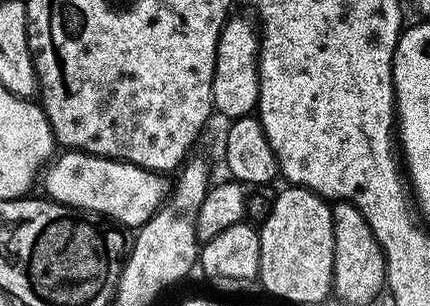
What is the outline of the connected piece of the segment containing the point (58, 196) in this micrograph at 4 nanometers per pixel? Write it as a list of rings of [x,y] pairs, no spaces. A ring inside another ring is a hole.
[[[71,149],[57,154],[54,161],[47,164],[42,181],[43,179],[44,190],[42,191],[47,198],[84,211],[95,211],[96,214],[103,215],[109,220],[117,219],[118,222],[132,227],[131,229],[139,229],[144,226],[146,221],[150,221],[150,217],[164,204],[170,191],[169,184],[167,182],[164,184],[165,176],[163,174],[147,171],[133,163],[123,163],[120,159],[107,159],[101,155],[91,155],[85,151]]]

